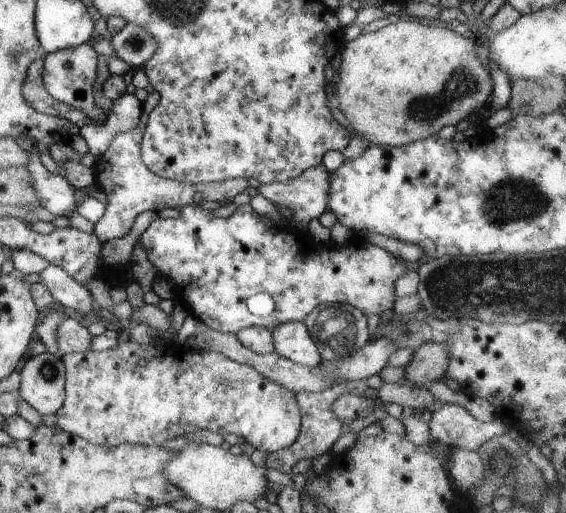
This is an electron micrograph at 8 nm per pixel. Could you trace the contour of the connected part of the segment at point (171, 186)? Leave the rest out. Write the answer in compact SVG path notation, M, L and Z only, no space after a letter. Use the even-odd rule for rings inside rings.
M151 91L142 103L142 114L137 127L132 130L116 133L110 139L109 149L102 153L93 165L97 189L106 193L108 205L103 217L94 223L94 234L101 243L119 239L128 234L129 227L140 213L160 212L163 209L198 205L204 199L217 201L232 201L236 195L246 191L248 180L245 178L229 178L220 182L206 184L190 184L161 177L153 173L140 158L142 135L150 111L157 105L160 97L157 92Z

